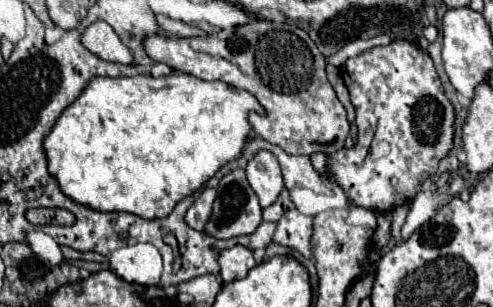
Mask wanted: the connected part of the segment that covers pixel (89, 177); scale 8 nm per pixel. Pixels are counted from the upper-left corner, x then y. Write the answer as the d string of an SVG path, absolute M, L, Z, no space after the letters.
M172 73L168 77L152 77L152 75L136 75L136 77L94 77L90 81L90 85L84 89L84 93L62 113L62 117L56 121L52 133L46 137L44 147L48 153L48 161L50 161L50 173L54 173L54 177L58 177L58 183L62 187L62 191L82 203L88 205L92 209L98 211L126 211L126 213L134 213L138 217L144 219L156 219L156 217L168 217L172 213L172 209L176 207L178 201L182 201L184 197L196 193L198 189L204 187L204 183L214 177L226 163L238 159L250 139L252 133L252 125L248 121L250 113L260 113L264 115L266 111L262 109L262 105L248 93L236 87L230 87L226 83L220 81L202 81L194 75L188 73Z

